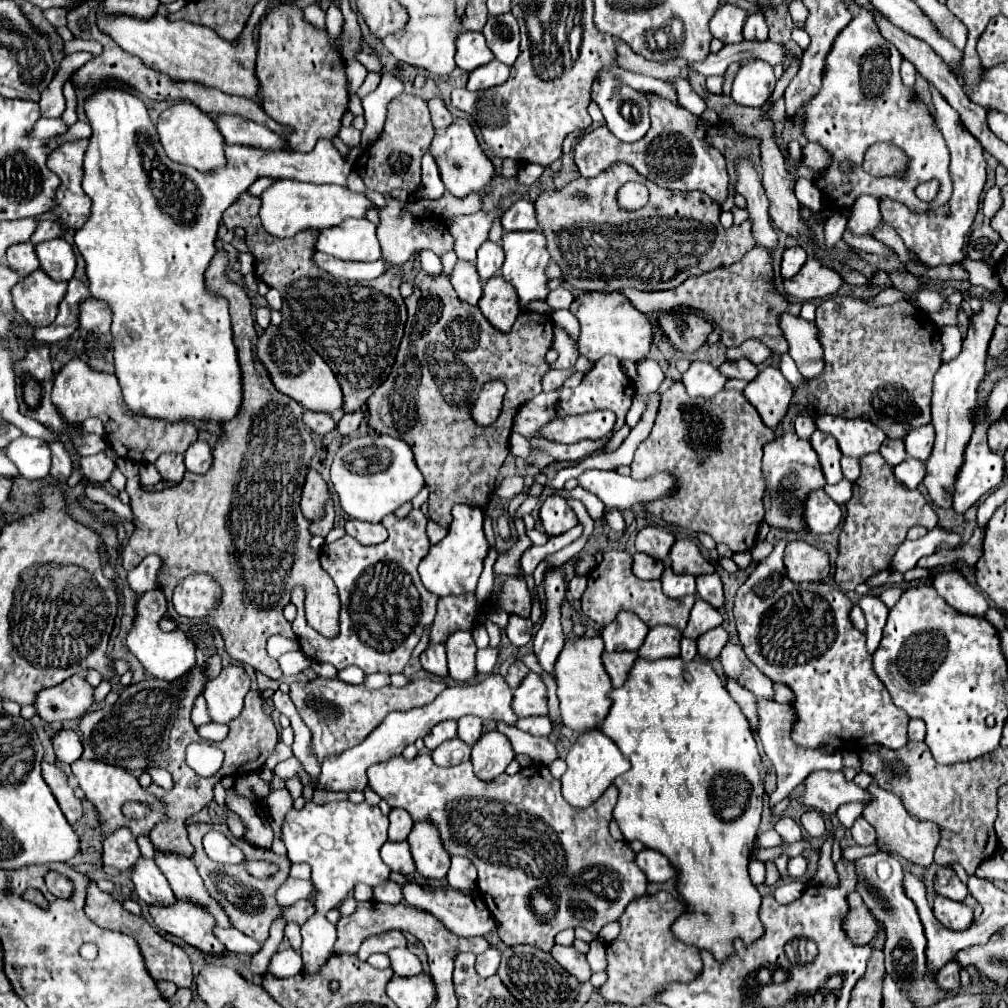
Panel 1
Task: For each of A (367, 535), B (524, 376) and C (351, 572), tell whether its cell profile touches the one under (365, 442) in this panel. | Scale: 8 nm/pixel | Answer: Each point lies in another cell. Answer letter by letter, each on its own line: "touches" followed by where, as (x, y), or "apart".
A: touches (365, 521)
B: touches (410, 449)
C: touches (386, 515)

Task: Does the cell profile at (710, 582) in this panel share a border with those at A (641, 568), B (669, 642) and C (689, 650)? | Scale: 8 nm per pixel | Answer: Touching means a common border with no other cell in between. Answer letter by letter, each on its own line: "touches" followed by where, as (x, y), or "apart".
A: apart
B: apart
C: apart

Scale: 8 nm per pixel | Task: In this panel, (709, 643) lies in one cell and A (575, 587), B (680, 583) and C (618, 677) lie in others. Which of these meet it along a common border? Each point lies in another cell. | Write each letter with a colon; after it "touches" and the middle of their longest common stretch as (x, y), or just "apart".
A: apart
B: apart
C: apart

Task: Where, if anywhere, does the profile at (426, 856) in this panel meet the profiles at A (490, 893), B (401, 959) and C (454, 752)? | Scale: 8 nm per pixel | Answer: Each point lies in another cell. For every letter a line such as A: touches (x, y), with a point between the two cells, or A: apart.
A: touches (439, 834)
B: apart
C: apart

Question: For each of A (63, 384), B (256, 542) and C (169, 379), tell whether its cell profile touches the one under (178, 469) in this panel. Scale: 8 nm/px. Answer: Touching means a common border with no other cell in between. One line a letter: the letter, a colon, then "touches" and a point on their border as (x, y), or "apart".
A: touches (166, 452)
B: touches (180, 480)
C: apart

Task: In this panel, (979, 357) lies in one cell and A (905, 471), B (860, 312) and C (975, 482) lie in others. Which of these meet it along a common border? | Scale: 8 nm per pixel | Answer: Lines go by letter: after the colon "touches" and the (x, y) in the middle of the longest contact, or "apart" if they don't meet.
A: touches (925, 473)
B: touches (931, 392)
C: touches (960, 468)

